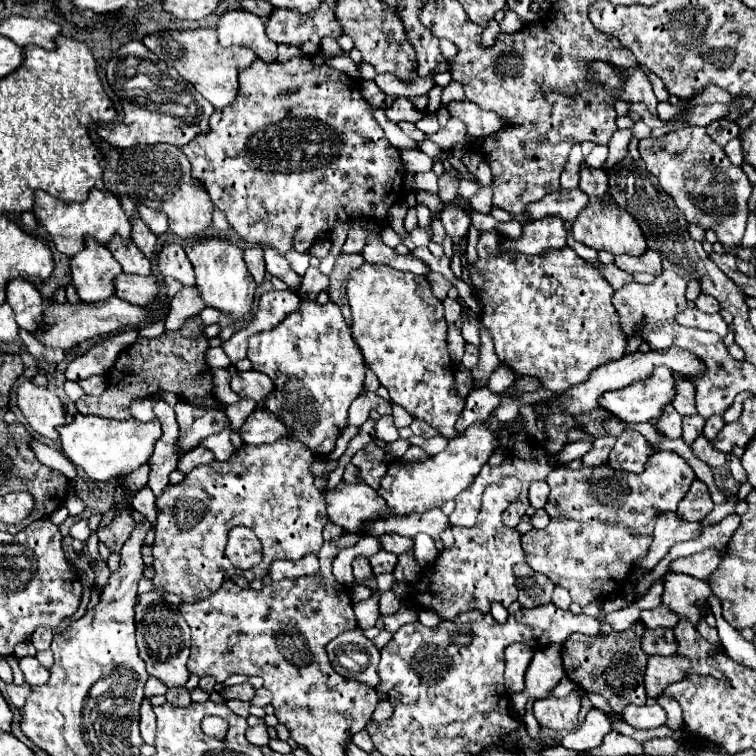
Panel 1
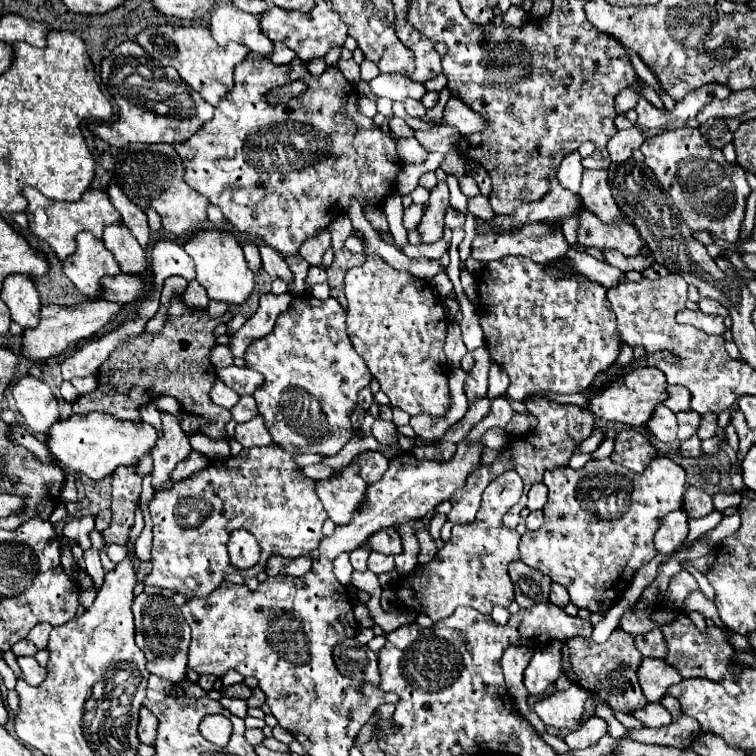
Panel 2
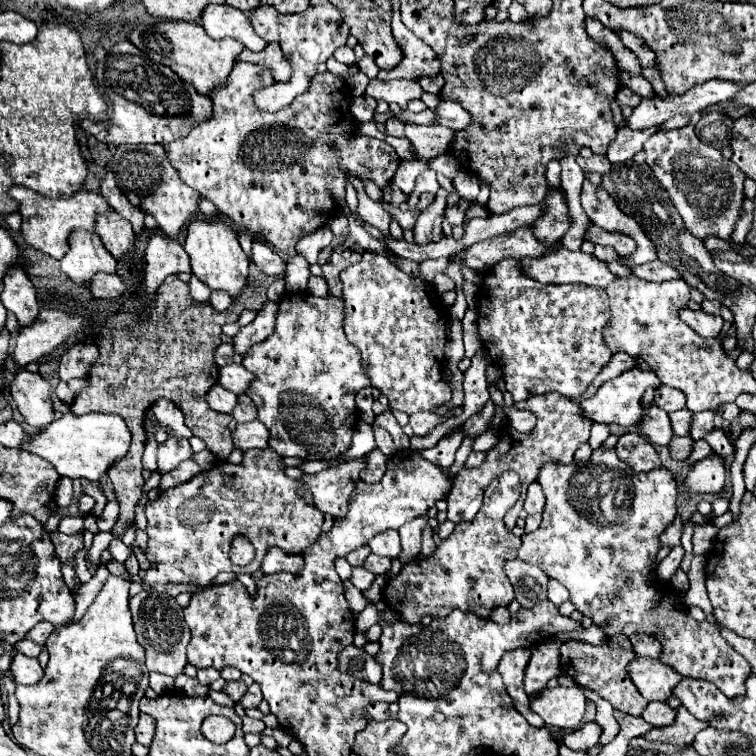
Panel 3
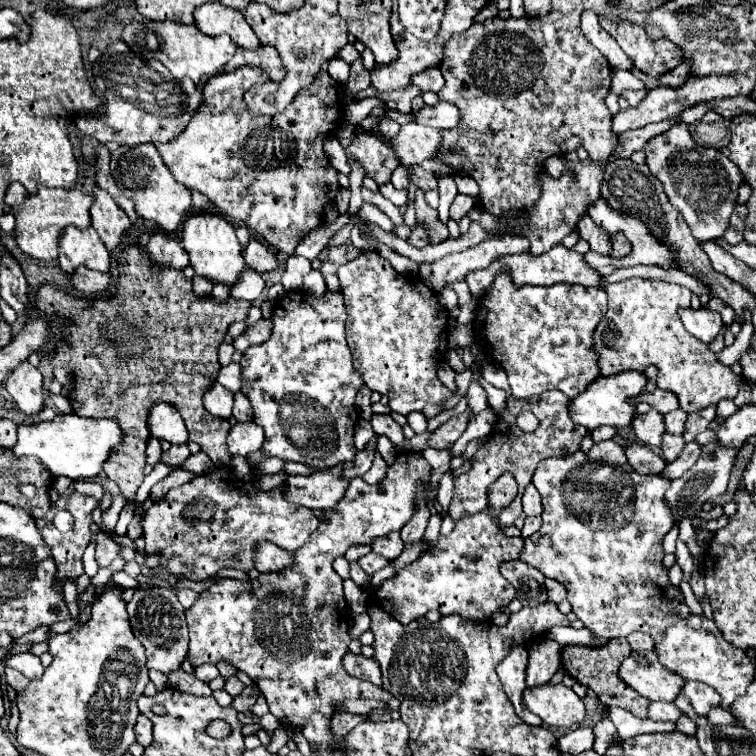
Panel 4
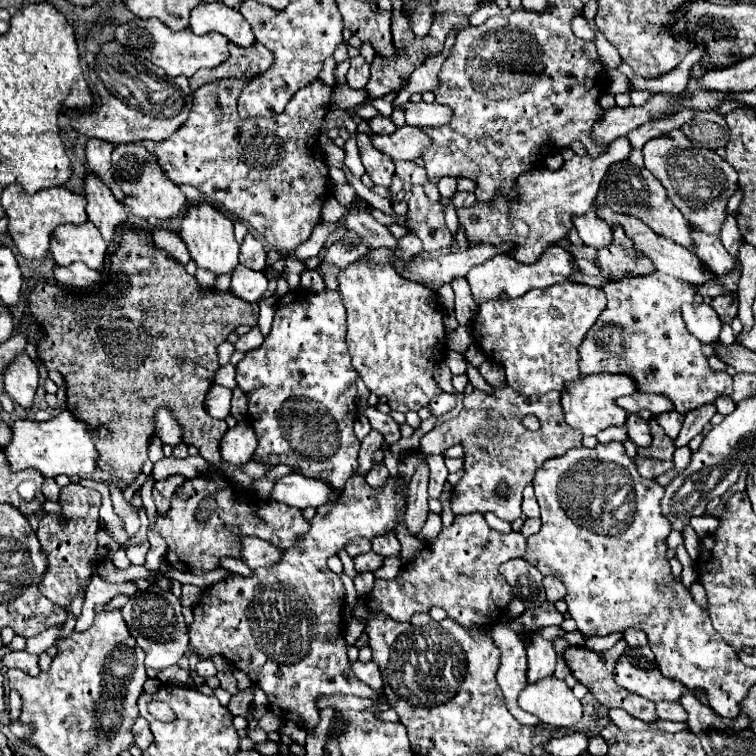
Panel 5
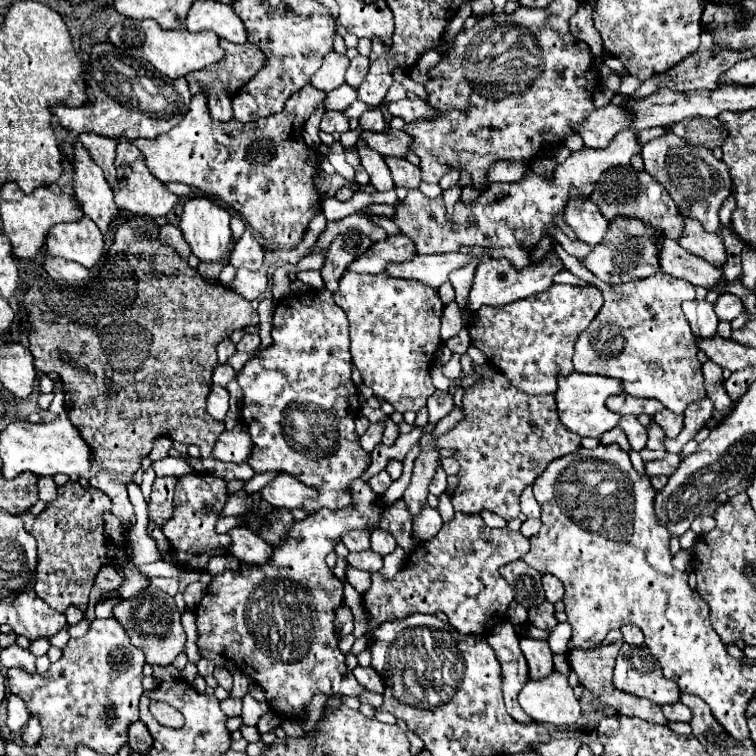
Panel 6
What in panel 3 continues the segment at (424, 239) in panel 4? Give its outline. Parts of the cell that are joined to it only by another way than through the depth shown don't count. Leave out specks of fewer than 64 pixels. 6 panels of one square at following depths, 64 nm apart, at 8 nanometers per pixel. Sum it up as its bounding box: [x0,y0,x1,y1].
[414,188,448,244]

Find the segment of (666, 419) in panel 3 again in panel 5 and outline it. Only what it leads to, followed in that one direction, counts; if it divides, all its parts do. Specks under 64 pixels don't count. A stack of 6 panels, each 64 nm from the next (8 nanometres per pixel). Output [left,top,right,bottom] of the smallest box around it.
[626,414,652,448]

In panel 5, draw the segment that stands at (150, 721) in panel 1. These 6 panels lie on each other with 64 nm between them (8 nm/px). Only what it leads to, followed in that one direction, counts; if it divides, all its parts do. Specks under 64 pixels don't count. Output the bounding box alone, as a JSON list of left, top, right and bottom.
[132,718,152,750]

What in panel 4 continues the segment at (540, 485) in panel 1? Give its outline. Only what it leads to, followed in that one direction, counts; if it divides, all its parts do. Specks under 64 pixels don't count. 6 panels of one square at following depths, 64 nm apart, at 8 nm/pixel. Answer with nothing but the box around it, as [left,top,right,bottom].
[522,484,542,516]

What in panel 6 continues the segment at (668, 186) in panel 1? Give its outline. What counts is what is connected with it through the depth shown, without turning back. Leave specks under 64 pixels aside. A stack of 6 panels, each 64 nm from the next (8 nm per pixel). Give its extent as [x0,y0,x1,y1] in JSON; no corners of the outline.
[642,132,732,232]

